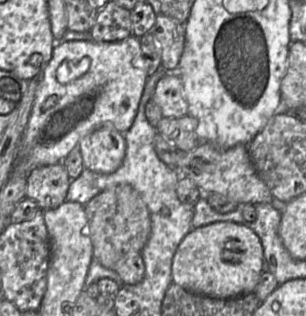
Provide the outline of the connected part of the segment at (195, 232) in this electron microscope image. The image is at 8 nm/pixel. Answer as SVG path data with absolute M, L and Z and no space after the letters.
M214 222L193 228L182 239L173 256L172 282L208 297L235 298L255 291L263 261L261 240L252 229L234 222Z

